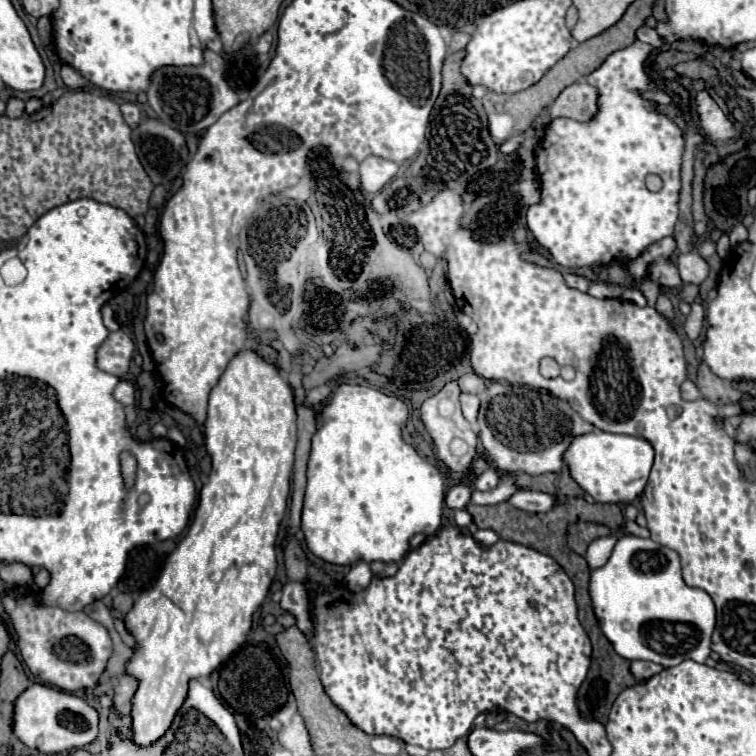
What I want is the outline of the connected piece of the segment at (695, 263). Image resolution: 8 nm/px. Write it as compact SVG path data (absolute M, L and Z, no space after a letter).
M695 243L691 247L691 253L677 257L677 267L679 267L681 279L685 283L701 285L709 275L709 263L697 253L697 245Z

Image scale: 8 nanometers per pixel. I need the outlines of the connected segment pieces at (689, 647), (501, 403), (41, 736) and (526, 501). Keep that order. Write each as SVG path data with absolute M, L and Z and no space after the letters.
M623 535L617 541L609 561L603 567L591 571L589 595L603 635L611 641L615 653L629 661L643 659L659 663L663 667L673 667L681 663L685 657L691 657L697 663L705 663L705 659L711 653L709 645L715 627L715 605L703 589L685 585L681 577L679 555L669 547L663 547L651 539Z
M491 381L481 395L477 425L485 455L493 459L493 465L505 475L557 473L563 467L563 453L569 447L571 437L593 431L593 425L583 421L567 401L553 397L545 389L511 387L509 383L499 381Z
M33 683L29 685L13 703L13 735L25 743L31 749L37 749L39 753L65 753L71 747L83 747L85 743L91 743L97 737L97 711L89 707L83 699L79 699L73 693L65 693L61 689L53 689L51 685Z
M517 491L507 499L507 503L511 503L517 509L531 511L531 513L549 511L551 507L555 507L555 499L541 491Z

